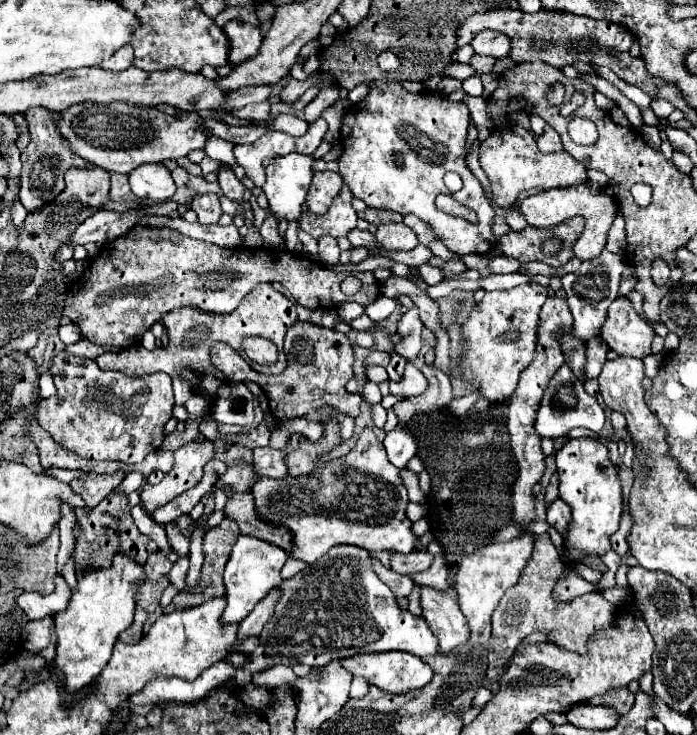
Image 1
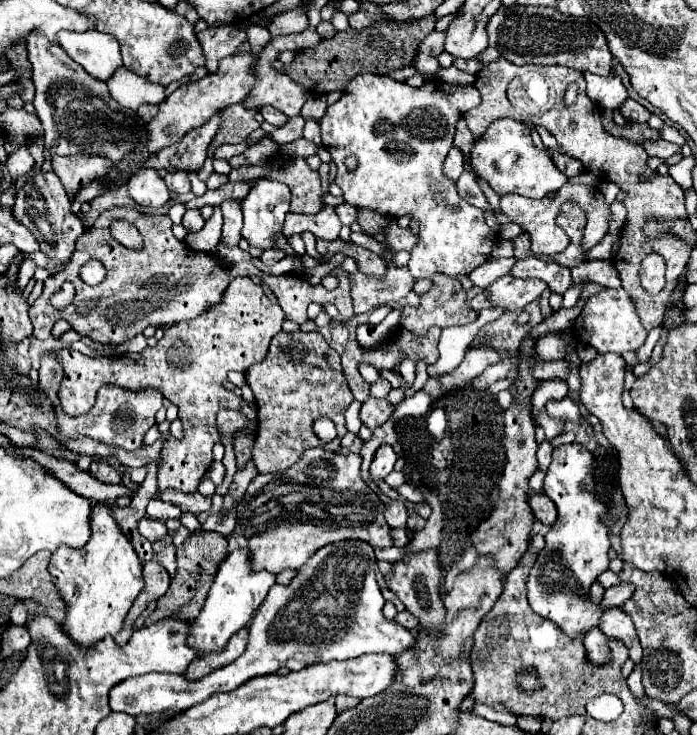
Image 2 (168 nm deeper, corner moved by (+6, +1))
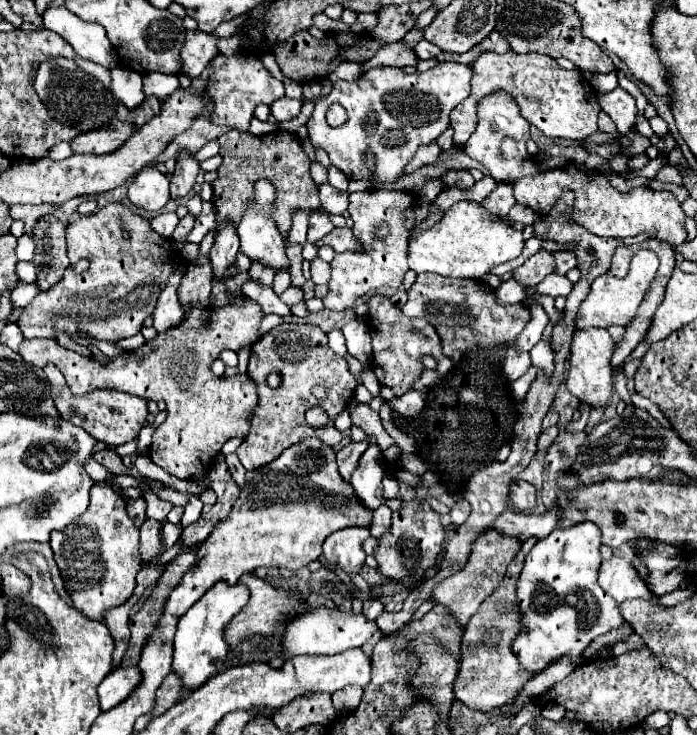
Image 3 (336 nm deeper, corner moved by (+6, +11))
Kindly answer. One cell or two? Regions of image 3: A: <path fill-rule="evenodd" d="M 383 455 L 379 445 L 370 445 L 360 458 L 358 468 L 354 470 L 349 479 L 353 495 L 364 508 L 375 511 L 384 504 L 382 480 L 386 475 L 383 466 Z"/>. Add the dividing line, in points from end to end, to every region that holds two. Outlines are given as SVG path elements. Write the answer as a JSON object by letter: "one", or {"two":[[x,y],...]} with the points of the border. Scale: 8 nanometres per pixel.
{"A":"one"}

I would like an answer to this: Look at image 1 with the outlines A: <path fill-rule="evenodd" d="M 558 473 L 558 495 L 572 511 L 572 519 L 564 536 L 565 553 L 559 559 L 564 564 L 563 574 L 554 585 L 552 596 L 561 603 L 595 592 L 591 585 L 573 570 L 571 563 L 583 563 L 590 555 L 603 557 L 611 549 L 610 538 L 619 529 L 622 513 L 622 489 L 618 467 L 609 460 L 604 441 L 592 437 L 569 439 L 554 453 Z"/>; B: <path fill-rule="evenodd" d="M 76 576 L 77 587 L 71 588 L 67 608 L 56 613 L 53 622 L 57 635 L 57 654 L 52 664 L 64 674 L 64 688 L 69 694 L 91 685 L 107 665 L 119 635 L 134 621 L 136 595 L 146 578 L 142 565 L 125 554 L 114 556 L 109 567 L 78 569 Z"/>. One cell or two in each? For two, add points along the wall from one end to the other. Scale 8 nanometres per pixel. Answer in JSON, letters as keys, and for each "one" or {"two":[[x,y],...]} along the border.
{"A":"one","B":"one"}

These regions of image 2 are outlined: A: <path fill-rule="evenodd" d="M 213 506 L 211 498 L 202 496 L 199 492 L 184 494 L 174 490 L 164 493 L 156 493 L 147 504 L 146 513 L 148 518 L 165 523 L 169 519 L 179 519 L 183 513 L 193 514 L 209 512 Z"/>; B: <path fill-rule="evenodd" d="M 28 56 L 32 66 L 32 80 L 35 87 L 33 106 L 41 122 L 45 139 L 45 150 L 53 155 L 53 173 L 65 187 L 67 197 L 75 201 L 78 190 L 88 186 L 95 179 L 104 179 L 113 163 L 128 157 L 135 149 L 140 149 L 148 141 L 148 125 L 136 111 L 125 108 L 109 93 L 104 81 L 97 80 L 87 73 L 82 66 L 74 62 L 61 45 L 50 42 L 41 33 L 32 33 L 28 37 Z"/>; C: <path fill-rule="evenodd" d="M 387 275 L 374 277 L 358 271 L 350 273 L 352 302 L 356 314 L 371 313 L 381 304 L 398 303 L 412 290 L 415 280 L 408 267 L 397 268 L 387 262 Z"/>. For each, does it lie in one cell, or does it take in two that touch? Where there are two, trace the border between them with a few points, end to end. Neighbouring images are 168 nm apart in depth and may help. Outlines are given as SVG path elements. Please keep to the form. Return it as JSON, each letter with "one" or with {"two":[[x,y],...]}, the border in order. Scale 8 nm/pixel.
{"A":{"two":[[153,497],[172,501],[184,512]]},"B":{"two":[[53,155],[80,156],[85,154],[101,156],[114,162]]},"C":"one"}

